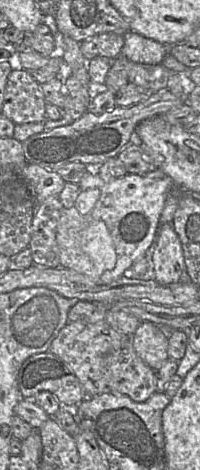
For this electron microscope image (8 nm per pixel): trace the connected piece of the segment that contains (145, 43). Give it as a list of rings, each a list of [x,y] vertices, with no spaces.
[[[128,31],[123,34],[124,45],[121,55],[134,63],[163,65],[169,47],[140,34]]]

